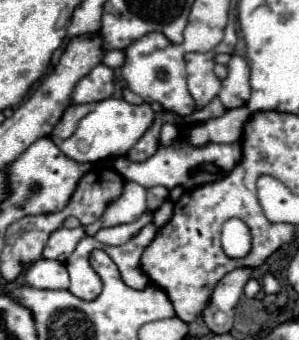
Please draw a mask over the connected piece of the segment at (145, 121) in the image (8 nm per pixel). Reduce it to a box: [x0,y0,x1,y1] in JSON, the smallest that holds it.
[52,98,154,162]

